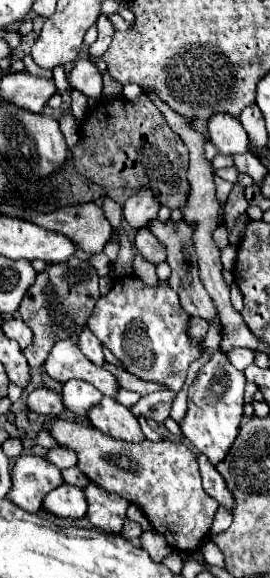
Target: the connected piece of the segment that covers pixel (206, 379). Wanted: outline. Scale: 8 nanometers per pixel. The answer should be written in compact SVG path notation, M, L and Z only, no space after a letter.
M216 353L196 375L188 391L188 413L178 423L182 435L196 447L198 453L206 455L212 465L218 465L228 455L240 427L244 413L244 373L228 363L228 357Z

